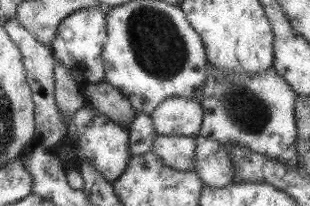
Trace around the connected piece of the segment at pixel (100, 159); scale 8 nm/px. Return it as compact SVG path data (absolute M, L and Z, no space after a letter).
M88 106L78 108L70 118L66 137L68 148L76 156L75 164L86 160L109 184L115 182L123 174L131 157L128 151L128 129L107 120Z

